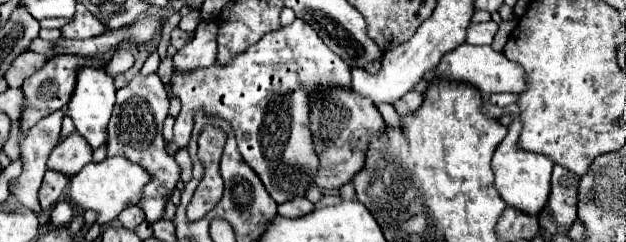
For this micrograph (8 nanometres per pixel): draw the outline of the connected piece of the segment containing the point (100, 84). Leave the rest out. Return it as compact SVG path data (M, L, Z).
M83 66L81 70L77 70L77 84L67 104L67 116L75 122L77 132L85 138L91 150L97 150L107 142L107 124L109 124L113 106L115 106L115 86L113 86L113 78L105 72L105 68Z

